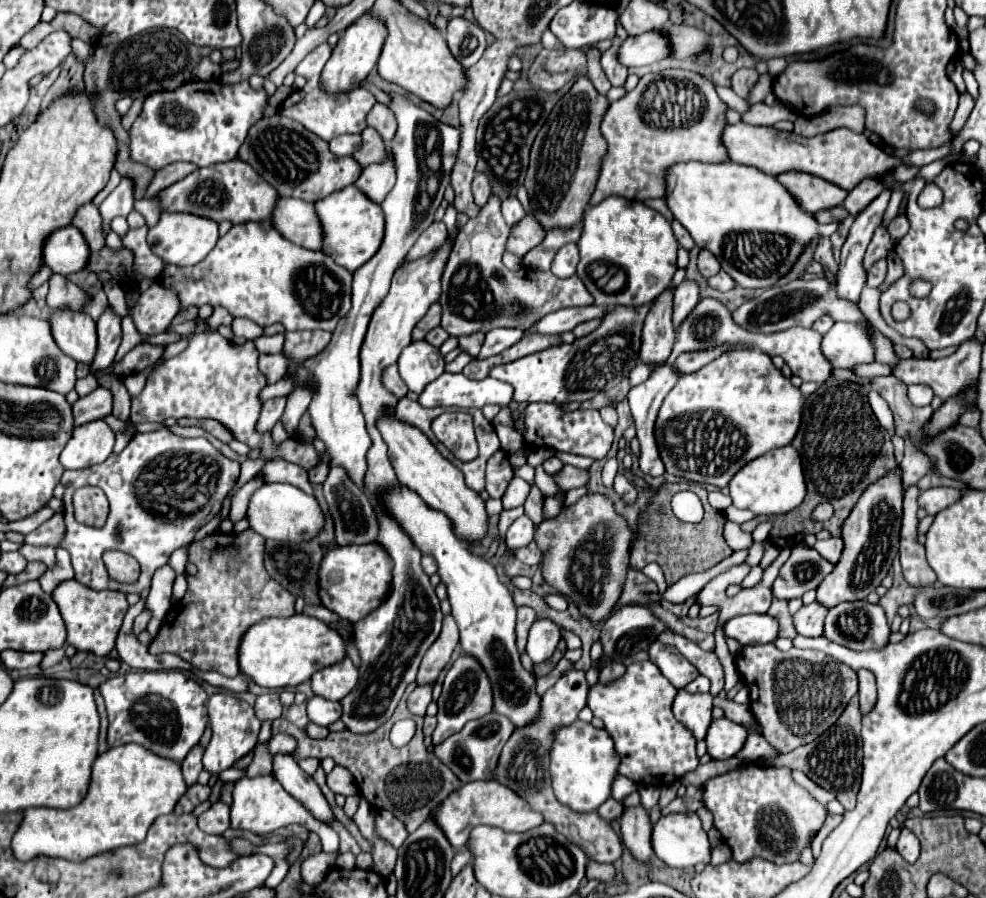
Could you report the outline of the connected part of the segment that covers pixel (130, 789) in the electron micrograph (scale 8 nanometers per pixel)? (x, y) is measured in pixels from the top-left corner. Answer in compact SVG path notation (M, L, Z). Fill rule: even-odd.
M124 744L118 748L110 748L104 754L98 754L92 764L92 780L86 798L68 810L58 808L28 808L24 810L24 818L12 836L12 854L20 862L28 862L38 856L48 858L64 858L70 862L86 862L88 858L112 852L124 846L138 844L146 838L148 826L162 814L170 814L178 798L186 792L186 784L180 772L180 764L168 762L166 758L156 758L150 750L144 750L140 744Z

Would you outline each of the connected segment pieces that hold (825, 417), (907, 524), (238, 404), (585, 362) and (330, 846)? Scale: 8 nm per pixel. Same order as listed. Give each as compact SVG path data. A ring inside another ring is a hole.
M826 380L824 384L820 384L818 390L806 398L802 422L796 432L796 438L792 440L792 446L802 458L808 488L804 502L788 514L764 520L754 518L748 522L748 530L752 532L756 524L770 520L770 542L780 548L794 548L802 544L802 538L806 534L816 534L822 528L830 530L832 536L840 536L840 526L850 514L860 494L864 492L864 488L882 478L886 470L896 468L890 432L878 424L868 402L868 388L858 382ZM820 502L830 502L834 506L834 516L828 522L812 522L810 518L810 512Z
M910 486L904 496L904 516L902 516L902 530L900 530L900 562L904 570L904 578L912 588L928 588L936 582L934 570L928 566L924 556L924 546L916 540L916 498L920 490Z
M204 324L198 326L196 336L190 340L188 348L178 356L158 364L154 372L148 376L148 382L140 396L132 398L132 412L130 422L164 422L166 418L214 418L224 422L228 430L232 430L234 438L248 444L250 448L260 446L262 456L268 460L272 458L286 458L304 466L306 470L312 468L318 460L314 446L306 446L298 440L288 438L284 444L274 446L270 434L258 434L254 424L260 416L260 400L258 392L266 386L266 378L258 370L258 350L252 342L244 346L230 344L222 338L216 330L206 328Z
M644 304L640 308L612 306L610 310L606 310L604 318L600 318L600 326L592 334L576 338L572 344L558 344L548 350L524 356L516 362L496 366L490 370L490 376L512 384L516 402L566 404L594 398L598 392L604 392L612 384L612 380L614 386L618 386L636 366L642 344L642 324L648 310L650 304Z
M256 776L256 778L242 778L236 782L234 792L232 792L232 804L230 804L230 828L232 830L244 830L244 832L252 832L252 834L270 834L276 832L282 826L300 822L304 826L308 826L312 832L316 832L322 840L322 848L328 854L336 854L340 850L340 838L338 834L324 826L322 822L316 822L316 818L312 818L312 814L308 814L308 810L304 810L304 806L300 806L300 802L296 802L278 782L274 776Z

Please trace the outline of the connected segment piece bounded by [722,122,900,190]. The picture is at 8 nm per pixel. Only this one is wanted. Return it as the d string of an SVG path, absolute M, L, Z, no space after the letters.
M740 122L734 126L730 124L726 126L722 142L728 148L730 160L736 164L754 166L772 176L778 176L790 170L808 172L844 190L852 190L856 184L860 184L860 178L868 178L868 174L872 174L874 178L882 178L888 170L894 170L900 164L896 156L886 154L884 150L876 148L864 134L856 134L848 128L838 128L826 134L806 138L794 132L776 130L772 126L752 126L752 124Z

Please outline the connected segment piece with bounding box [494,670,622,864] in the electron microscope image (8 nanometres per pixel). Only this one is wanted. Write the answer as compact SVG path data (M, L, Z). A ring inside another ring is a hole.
M568 670L552 688L546 690L546 694L540 700L540 710L536 718L522 728L514 728L512 736L502 748L502 754L498 758L494 780L508 786L520 798L524 798L532 810L540 812L544 816L544 822L550 822L560 834L564 834L572 844L580 846L588 858L596 862L616 862L622 856L622 844L616 832L610 828L606 820L598 816L598 812L592 814L580 814L572 808L558 802L552 790L550 782L550 750L556 740L554 730L556 726L570 726L578 720L580 710L586 706L588 700L588 684L584 678L584 670ZM514 768L516 768L516 780L514 780Z

